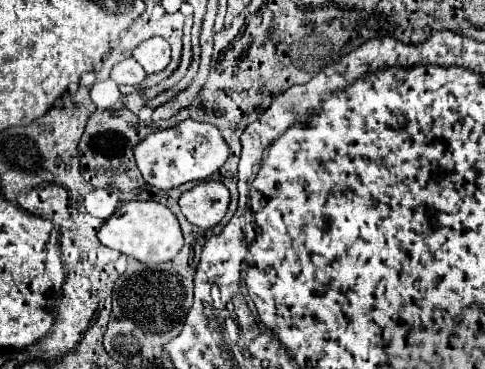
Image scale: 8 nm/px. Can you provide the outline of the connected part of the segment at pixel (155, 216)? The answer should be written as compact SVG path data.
M127 202L121 204L113 216L97 232L103 246L131 256L143 264L161 264L177 256L183 248L183 234L175 214L159 202Z

